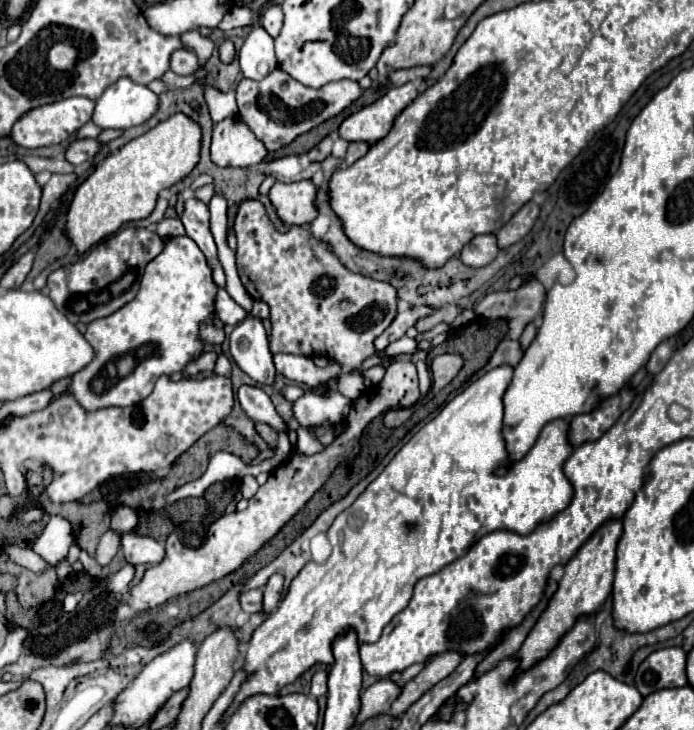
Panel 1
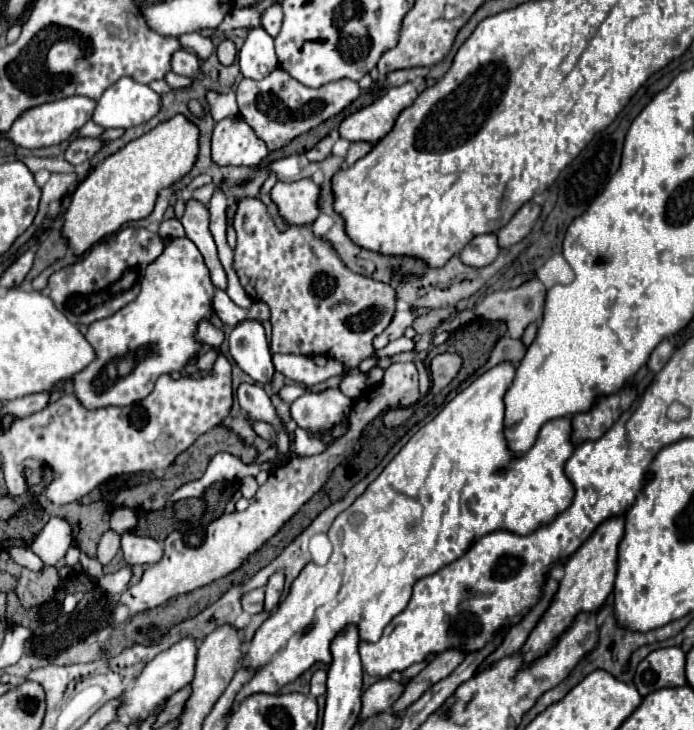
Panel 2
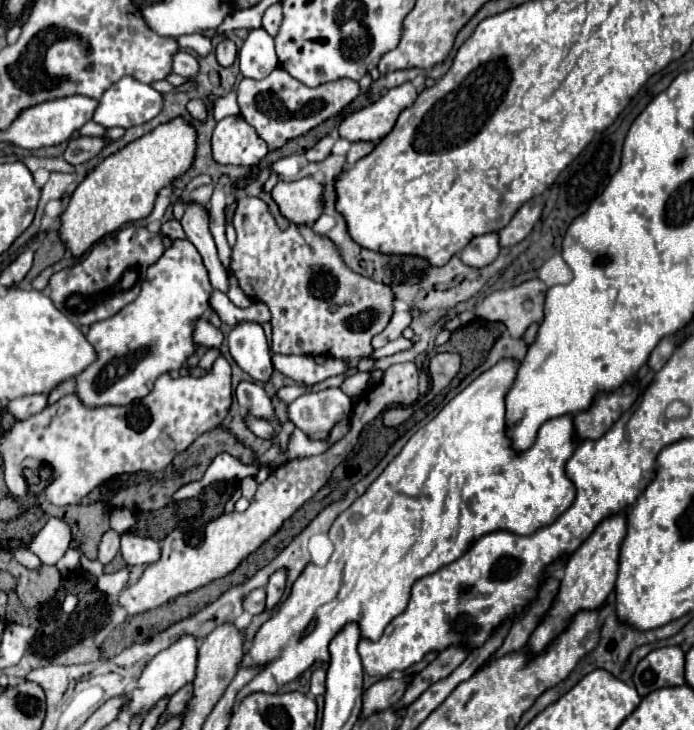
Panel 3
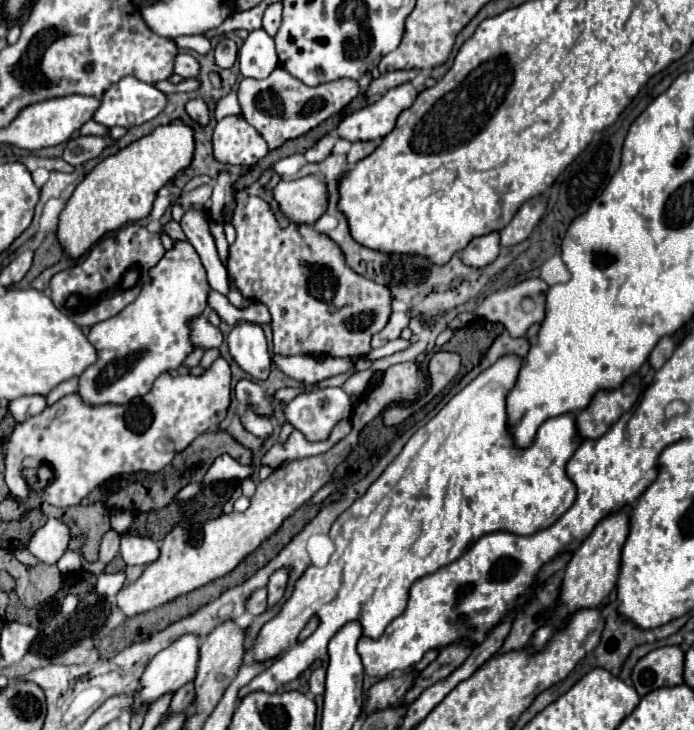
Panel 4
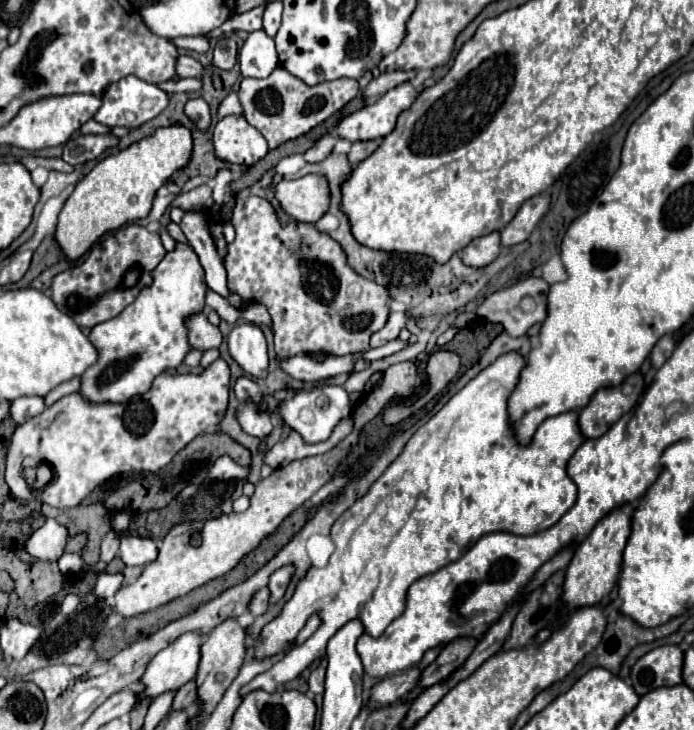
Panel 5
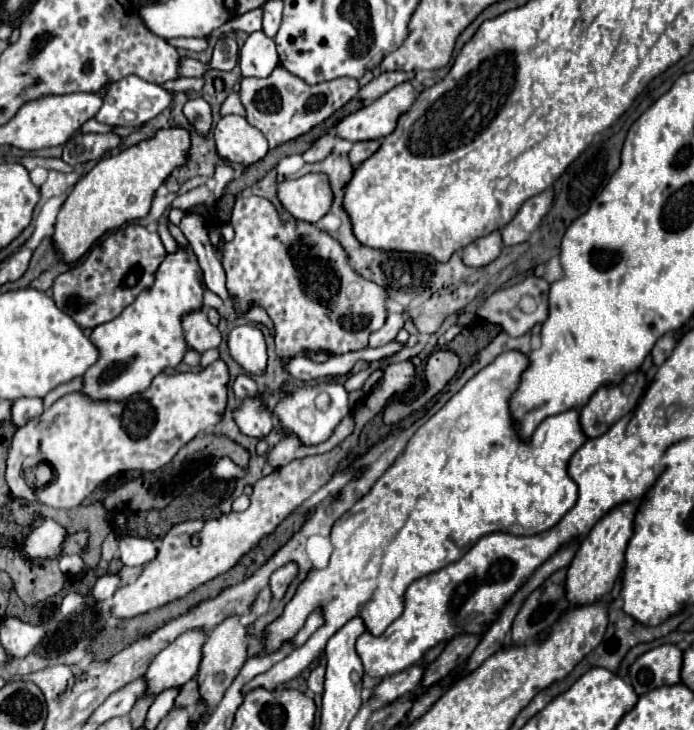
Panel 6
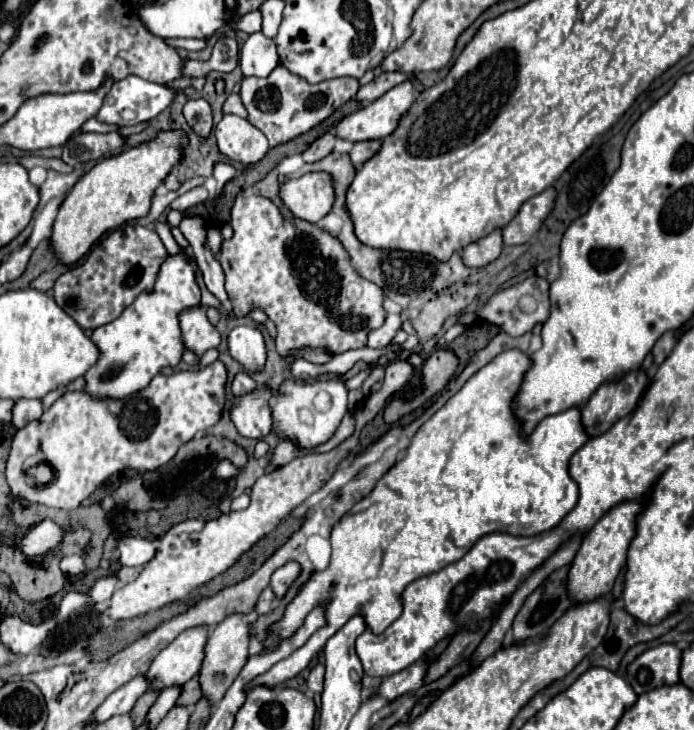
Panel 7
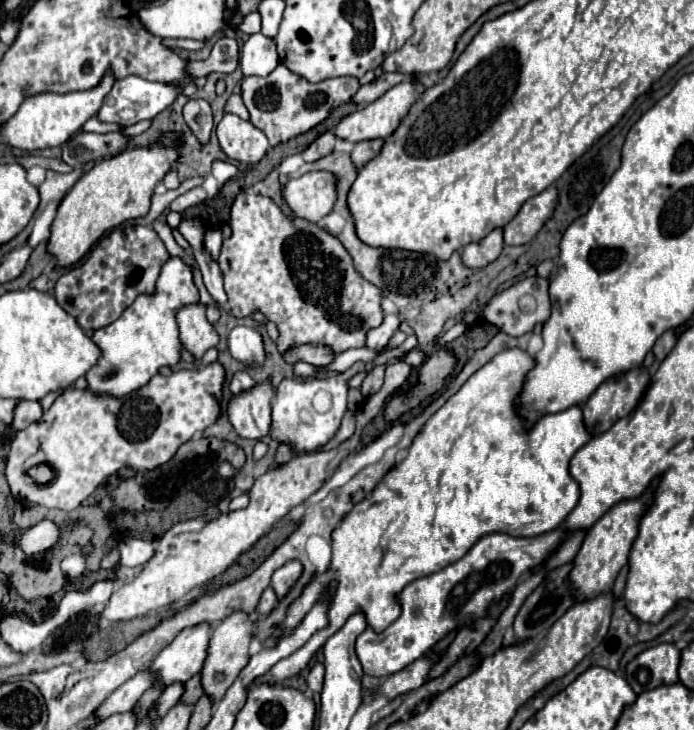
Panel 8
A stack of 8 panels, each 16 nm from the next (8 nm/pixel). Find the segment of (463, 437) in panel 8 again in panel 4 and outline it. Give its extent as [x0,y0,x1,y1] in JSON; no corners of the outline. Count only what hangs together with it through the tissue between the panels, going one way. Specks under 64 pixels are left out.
[238,356,580,700]

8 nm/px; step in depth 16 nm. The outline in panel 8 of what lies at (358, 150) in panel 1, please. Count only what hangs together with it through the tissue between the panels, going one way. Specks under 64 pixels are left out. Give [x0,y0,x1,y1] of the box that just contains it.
[352,140,382,168]

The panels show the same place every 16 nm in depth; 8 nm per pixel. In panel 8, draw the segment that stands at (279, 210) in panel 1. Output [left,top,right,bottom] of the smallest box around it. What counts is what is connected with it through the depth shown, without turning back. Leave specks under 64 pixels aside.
[282,170,336,222]

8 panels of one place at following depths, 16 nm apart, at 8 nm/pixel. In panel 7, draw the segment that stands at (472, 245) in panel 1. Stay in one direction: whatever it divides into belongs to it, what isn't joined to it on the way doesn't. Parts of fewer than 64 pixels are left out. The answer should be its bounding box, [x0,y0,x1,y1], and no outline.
[462,230,502,268]

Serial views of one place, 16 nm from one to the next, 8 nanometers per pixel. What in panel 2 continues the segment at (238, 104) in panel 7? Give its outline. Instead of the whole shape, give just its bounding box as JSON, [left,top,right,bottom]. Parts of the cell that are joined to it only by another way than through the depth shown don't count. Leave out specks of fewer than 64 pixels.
[206,90,236,122]

